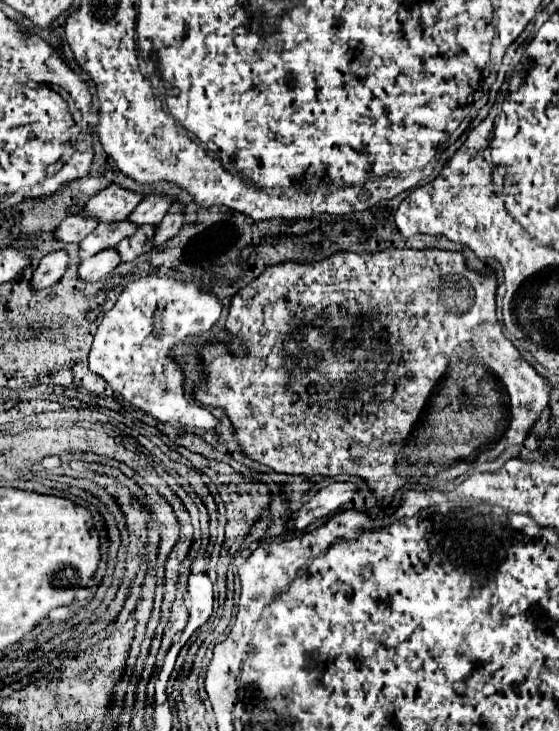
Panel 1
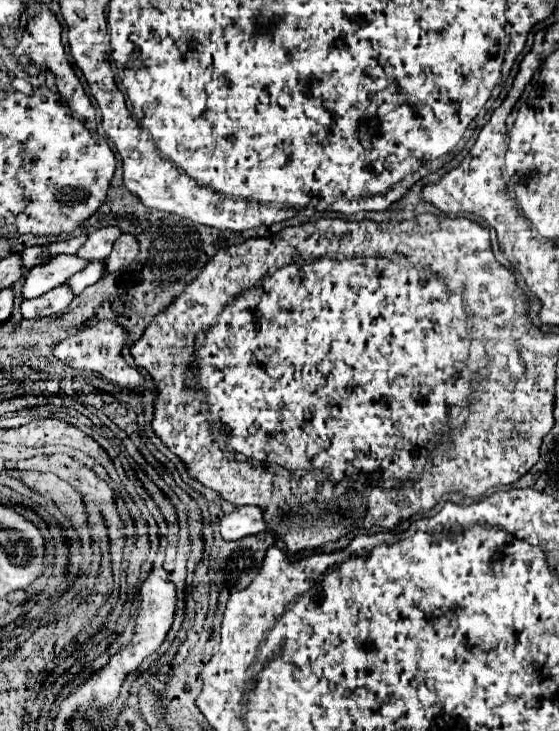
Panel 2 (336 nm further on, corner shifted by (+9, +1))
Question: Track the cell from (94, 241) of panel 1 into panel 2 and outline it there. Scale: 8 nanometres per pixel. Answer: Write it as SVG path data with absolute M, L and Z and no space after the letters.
M59 255L59 257L53 257L39 267L33 267L25 275L21 297L35 299L35 297L63 285L69 277L73 277L85 265L87 265L87 261L81 257L77 259L77 255Z

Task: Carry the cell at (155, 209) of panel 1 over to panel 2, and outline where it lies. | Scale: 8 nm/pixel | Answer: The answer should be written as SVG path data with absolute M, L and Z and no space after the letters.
M103 227L93 231L87 241L83 243L83 247L77 251L79 257L87 259L87 261L105 261L107 255L111 253L113 241L119 237L119 229L117 227Z

